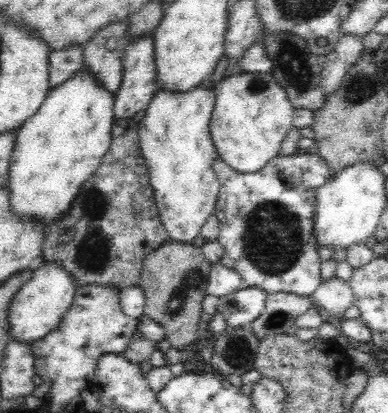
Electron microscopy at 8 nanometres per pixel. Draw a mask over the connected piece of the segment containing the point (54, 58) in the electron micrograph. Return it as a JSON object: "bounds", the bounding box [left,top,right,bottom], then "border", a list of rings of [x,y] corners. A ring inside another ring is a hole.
{"bounds":[50,44,84,88],"border":[[[74,44],[53,51],[50,60],[50,88],[66,81],[75,71],[82,69],[84,65],[84,44]]]}

